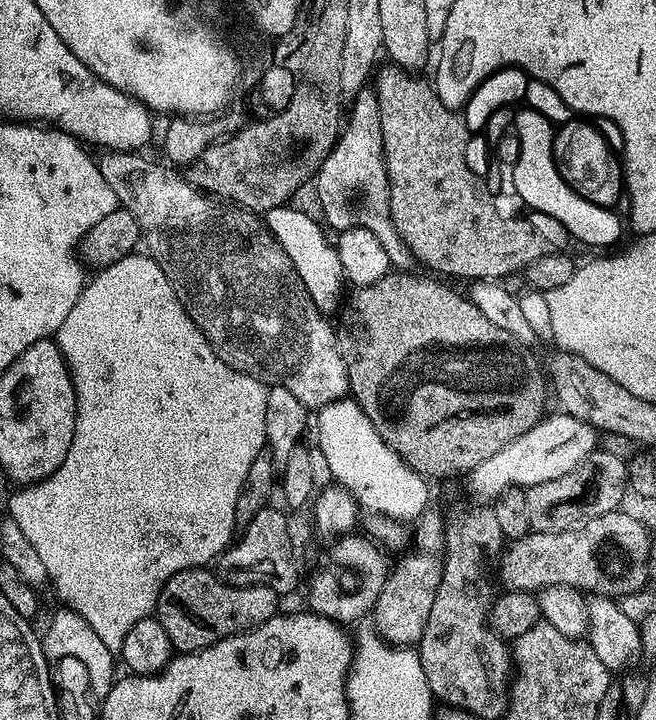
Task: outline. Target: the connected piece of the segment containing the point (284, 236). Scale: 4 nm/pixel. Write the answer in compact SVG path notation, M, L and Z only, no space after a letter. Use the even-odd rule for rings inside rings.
M290 204L275 207L274 210L265 213L264 221L271 230L272 236L290 255L290 260L294 262L299 277L302 278L307 292L314 298L315 305L318 306L320 312L335 313L341 305L344 296L342 286L344 287L346 282L341 259L338 258L335 245L327 240L320 228L318 224L320 222L309 215L305 209L292 207L293 205Z

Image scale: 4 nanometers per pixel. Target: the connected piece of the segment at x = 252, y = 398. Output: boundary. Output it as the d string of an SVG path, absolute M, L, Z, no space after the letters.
M131 254L114 262L108 268L99 269L85 283L78 302L70 309L70 314L62 322L62 326L54 337L60 347L64 361L68 363L68 373L72 376L72 385L76 391L76 425L74 438L70 442L70 450L66 454L66 462L58 466L58 470L49 480L38 484L21 487L8 500L7 515L18 522L18 527L26 534L34 545L34 551L46 566L48 584L60 595L60 604L70 608L86 622L90 622L90 630L102 638L102 642L113 654L123 653L124 639L138 622L149 619L156 611L156 603L160 600L160 592L174 574L187 568L208 566L233 543L236 526L236 507L238 494L242 490L242 482L250 474L250 465L265 451L266 445L266 394L268 388L261 380L247 376L245 372L234 370L218 358L218 354L208 345L208 339L202 330L186 314L182 302L176 297L174 286L166 278L166 274L158 266L158 262L147 254Z

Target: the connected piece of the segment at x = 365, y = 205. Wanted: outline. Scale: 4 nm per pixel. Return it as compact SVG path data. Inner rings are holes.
M365 86L355 100L351 101L352 113L347 113L339 138L332 153L322 162L314 177L318 205L323 219L336 228L337 233L351 228L365 228L378 237L386 249L389 265L396 270L413 267L412 252L396 232L392 221L392 207L388 193L388 171L384 161L382 142L382 114L378 110L375 87Z

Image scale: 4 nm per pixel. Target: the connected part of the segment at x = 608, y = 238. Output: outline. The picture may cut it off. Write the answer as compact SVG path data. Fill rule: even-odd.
M527 106L521 108L515 111L513 123L518 154L512 168L512 186L517 196L531 211L557 218L571 239L573 237L588 248L611 249L608 247L619 242L624 228L626 232L626 224L622 216L620 221L616 210L588 201L565 182L554 159L555 125L538 110Z

